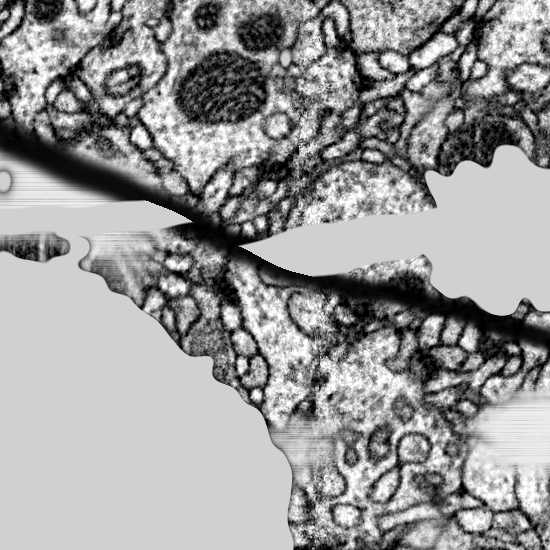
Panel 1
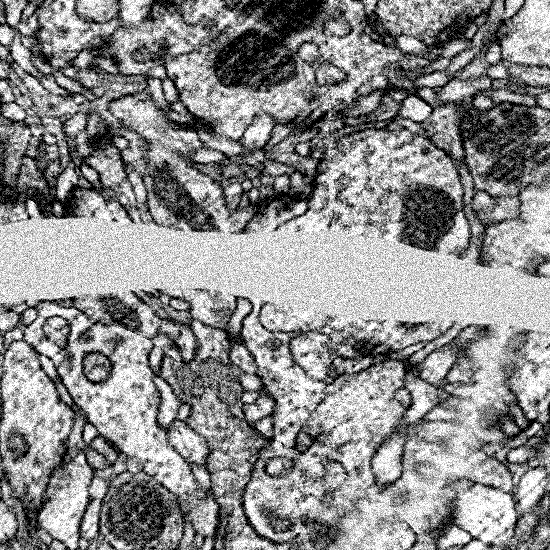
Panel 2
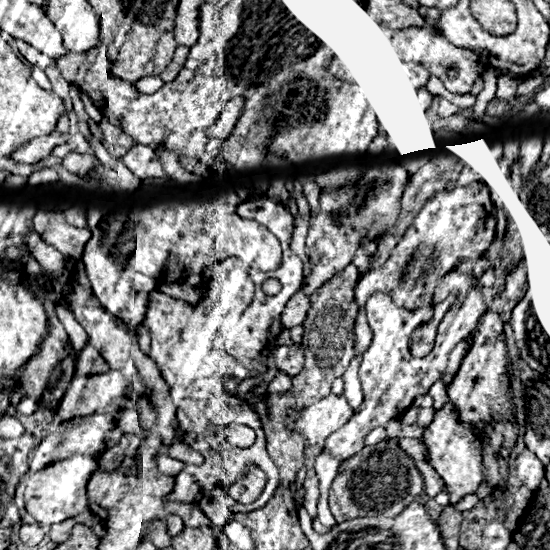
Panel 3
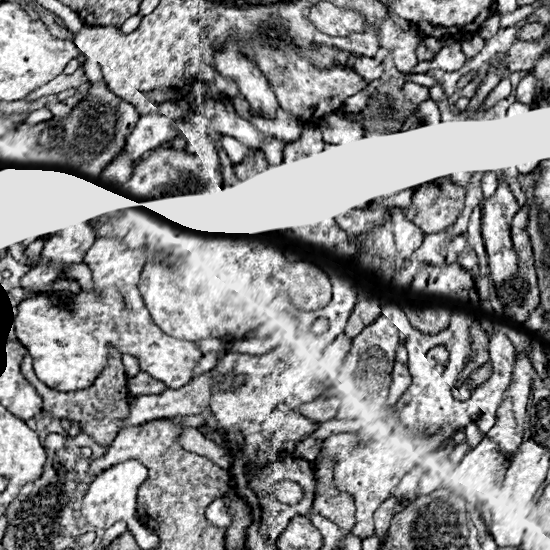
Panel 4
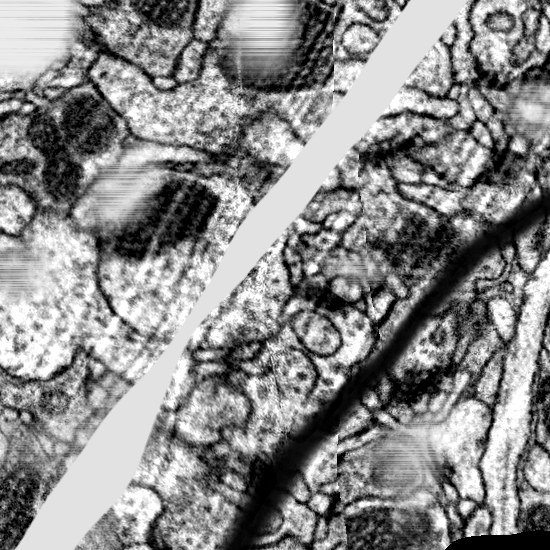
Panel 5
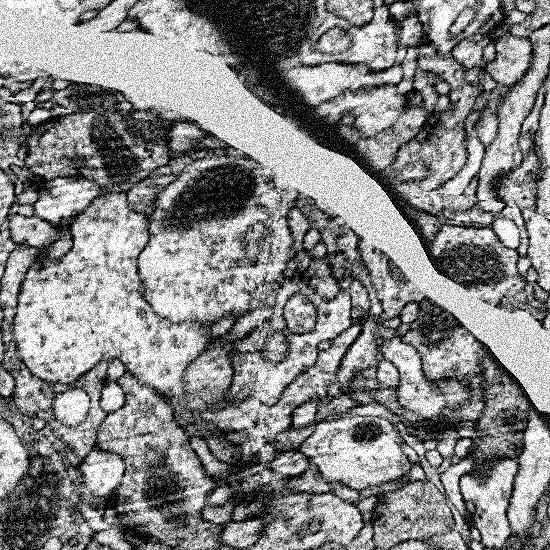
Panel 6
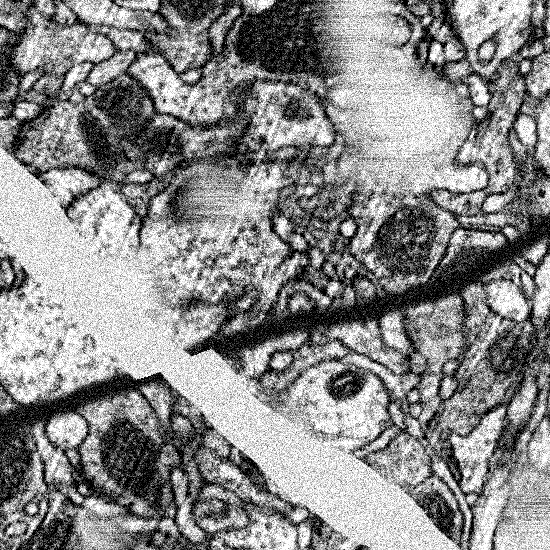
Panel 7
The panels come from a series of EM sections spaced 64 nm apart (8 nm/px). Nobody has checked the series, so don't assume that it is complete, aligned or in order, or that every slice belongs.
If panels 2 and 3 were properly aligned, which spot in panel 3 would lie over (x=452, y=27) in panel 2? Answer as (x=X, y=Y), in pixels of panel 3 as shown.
(x=101, y=105)

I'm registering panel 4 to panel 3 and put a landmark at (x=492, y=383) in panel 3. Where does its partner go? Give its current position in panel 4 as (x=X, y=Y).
(x=505, y=405)

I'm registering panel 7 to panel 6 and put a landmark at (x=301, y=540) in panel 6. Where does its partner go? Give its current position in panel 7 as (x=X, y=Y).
(x=251, y=544)

